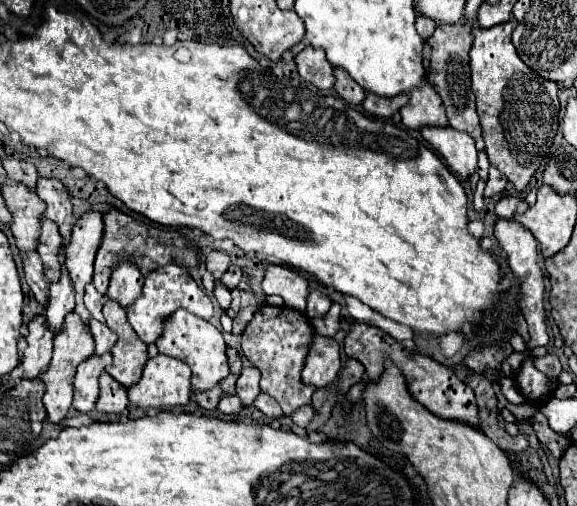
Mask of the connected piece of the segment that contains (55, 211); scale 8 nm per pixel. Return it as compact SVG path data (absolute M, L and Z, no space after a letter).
M38 179L36 195L46 203L44 217L58 225L64 241L70 241L74 217L72 217L72 203L66 187L56 179Z

